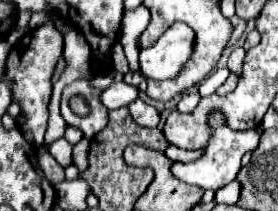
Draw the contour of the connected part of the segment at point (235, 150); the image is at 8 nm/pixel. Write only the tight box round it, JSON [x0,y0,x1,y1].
[171,110,261,190]

